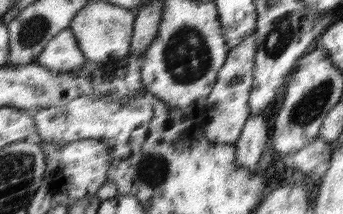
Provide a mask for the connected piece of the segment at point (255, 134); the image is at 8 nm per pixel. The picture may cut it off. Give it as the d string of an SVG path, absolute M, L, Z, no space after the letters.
M262 113L249 116L238 141L234 144L237 163L254 173L258 169L258 161L266 149L266 141L268 141L268 129L266 129L266 119L262 117Z

